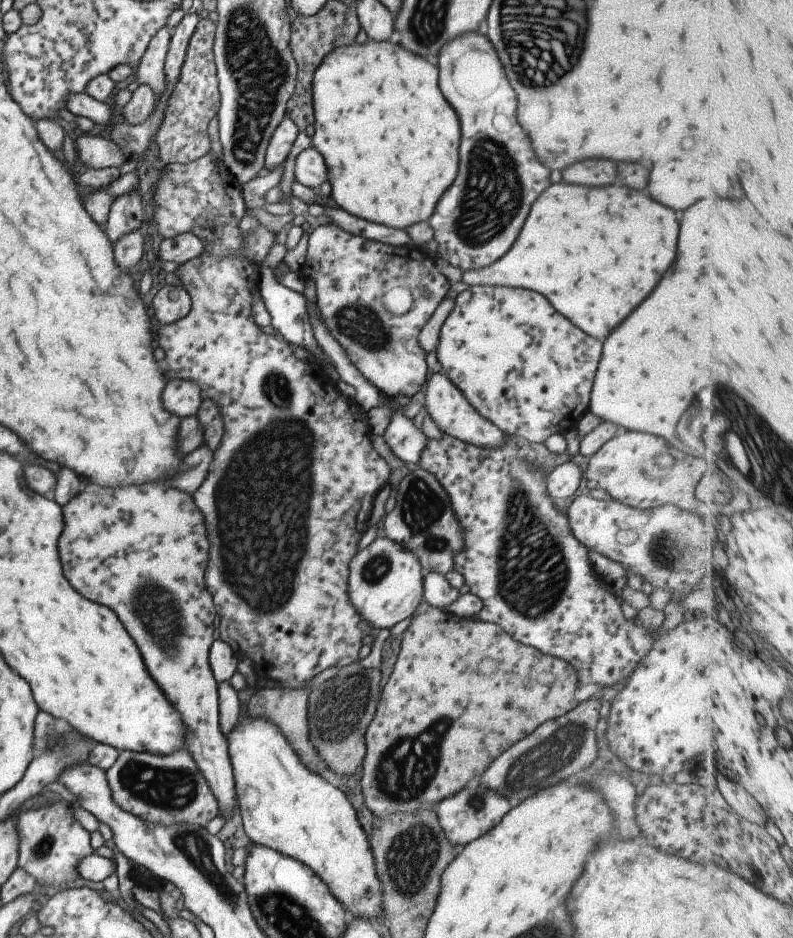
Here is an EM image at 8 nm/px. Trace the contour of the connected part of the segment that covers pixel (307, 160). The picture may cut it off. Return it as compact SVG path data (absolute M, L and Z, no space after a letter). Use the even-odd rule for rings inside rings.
M306 148L296 156L296 167L294 168L295 180L304 187L319 190L320 185L327 181L327 167L324 158L313 148Z

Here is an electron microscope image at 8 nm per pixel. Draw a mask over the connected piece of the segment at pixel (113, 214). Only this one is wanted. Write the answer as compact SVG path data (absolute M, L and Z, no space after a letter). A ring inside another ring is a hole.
M139 182L132 192L122 193L112 203L104 228L106 236L114 243L122 236L126 236L126 232L141 229L144 217L144 204L142 204Z

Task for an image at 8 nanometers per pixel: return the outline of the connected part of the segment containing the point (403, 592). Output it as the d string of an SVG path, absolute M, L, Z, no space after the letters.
M379 536L364 550L360 550L349 563L347 594L350 605L372 629L392 629L396 624L414 615L423 601L424 571L412 551L404 551L397 543Z

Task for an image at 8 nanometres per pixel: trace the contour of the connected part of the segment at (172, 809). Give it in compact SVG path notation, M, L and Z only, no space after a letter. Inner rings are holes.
M186 749L164 756L120 751L118 761L106 775L114 801L123 810L155 825L178 822L207 827L218 816L217 800Z

